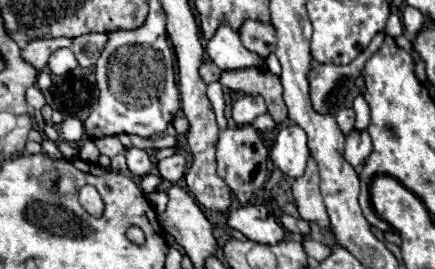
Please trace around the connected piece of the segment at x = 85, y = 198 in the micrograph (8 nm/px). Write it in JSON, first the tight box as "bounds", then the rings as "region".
{"bounds":[80,186,104,218],"region":[[[84,186],[80,190],[80,204],[94,218],[100,218],[104,212],[104,202],[102,202],[102,198],[94,186]]]}

